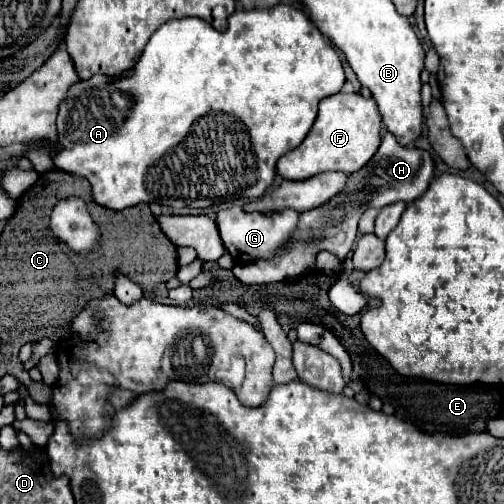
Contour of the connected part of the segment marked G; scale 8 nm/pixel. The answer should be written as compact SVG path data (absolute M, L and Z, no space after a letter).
M240 205L230 209L218 211L216 217L218 231L226 251L232 255L234 263L250 263L258 259L272 259L284 247L298 227L298 213L296 211L280 211L276 215L260 215L260 213L246 213Z

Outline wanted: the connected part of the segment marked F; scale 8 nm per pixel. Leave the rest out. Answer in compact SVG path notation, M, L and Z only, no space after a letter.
M360 93L330 95L320 101L318 117L300 147L278 161L278 175L290 181L304 181L326 171L360 171L380 147L380 125L382 119L374 99L364 99Z

